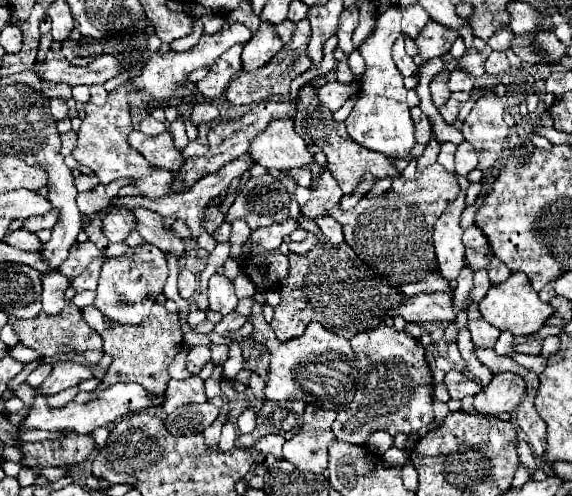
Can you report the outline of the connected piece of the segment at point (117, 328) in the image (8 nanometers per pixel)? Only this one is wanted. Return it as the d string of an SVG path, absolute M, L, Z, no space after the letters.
M156 303L150 311L150 317L144 319L140 325L122 325L122 323L112 323L110 319L104 319L104 315L100 315L100 309L96 309L94 305L88 305L82 309L82 317L92 329L96 329L102 335L104 351L112 355L112 365L108 367L108 373L96 391L106 389L120 381L140 383L156 395L162 395L166 391L166 385L170 381L168 365L182 349L182 331L180 331L180 321L176 313L168 313L164 305Z

